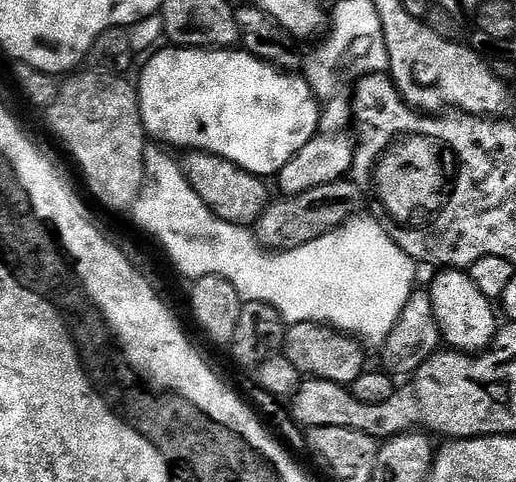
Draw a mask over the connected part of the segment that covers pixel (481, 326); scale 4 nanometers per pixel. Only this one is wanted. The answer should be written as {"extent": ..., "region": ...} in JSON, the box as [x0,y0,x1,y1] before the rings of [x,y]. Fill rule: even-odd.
{"extent":[429,270,497,354],"region":[[[439,270],[436,273],[435,281],[432,282],[431,288],[429,287],[429,295],[442,343],[448,349],[468,354],[478,354],[483,349],[489,348],[497,331],[496,305],[487,300],[485,294],[477,290],[477,286],[473,286],[466,271]]]}

